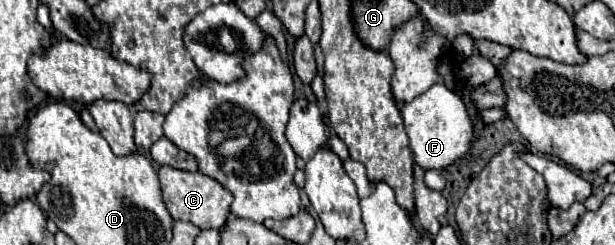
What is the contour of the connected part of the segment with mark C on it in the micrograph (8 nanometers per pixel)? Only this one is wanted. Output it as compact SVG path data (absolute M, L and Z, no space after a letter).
M163 165L159 169L159 181L161 181L165 205L167 205L169 213L173 215L173 219L189 221L189 223L197 225L199 229L221 229L223 223L227 221L227 217L231 215L231 209L229 209L233 203L231 191L225 189L219 181L215 181L199 171L183 171Z

